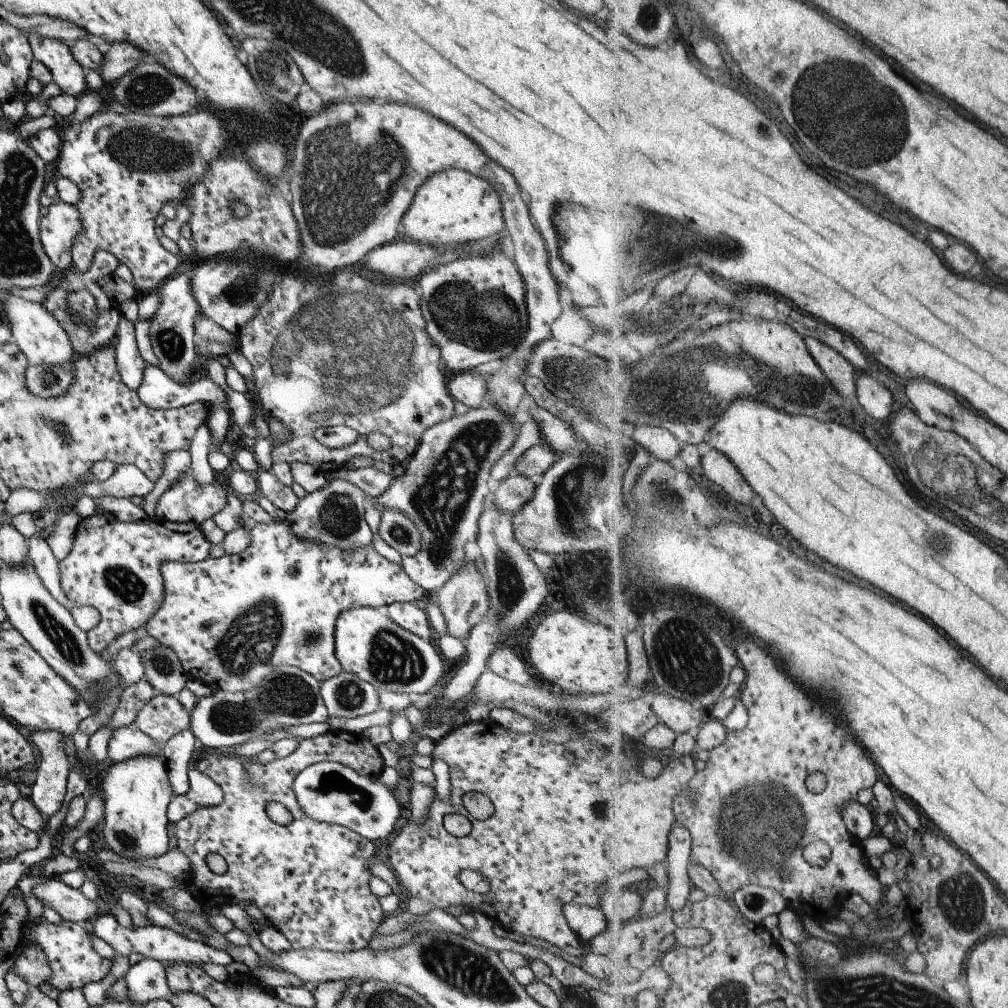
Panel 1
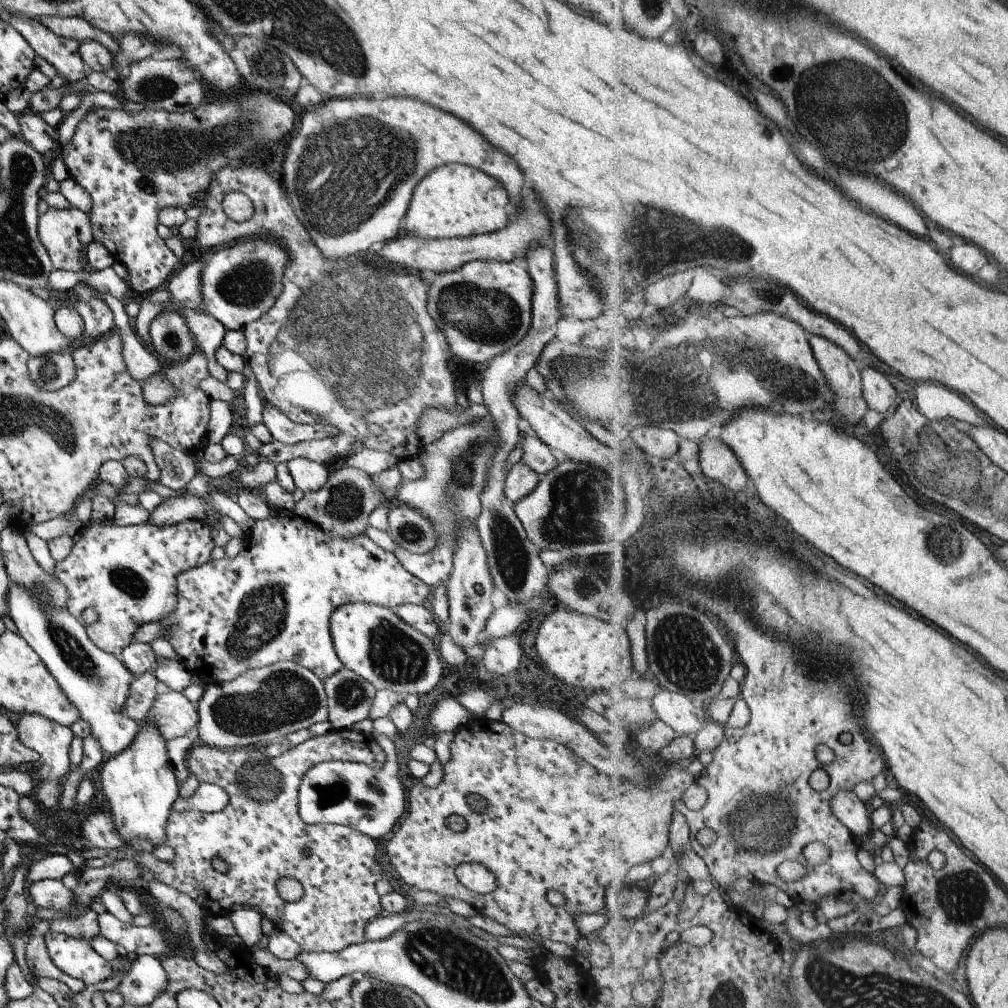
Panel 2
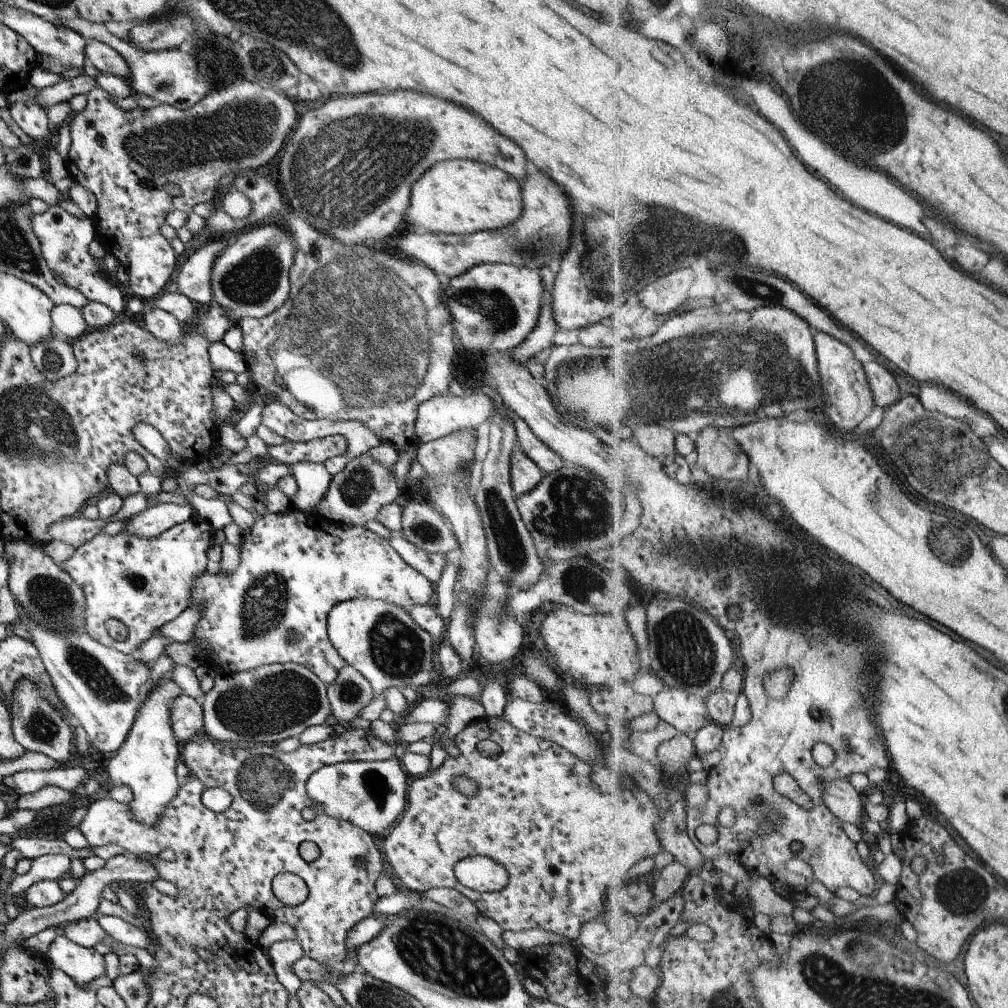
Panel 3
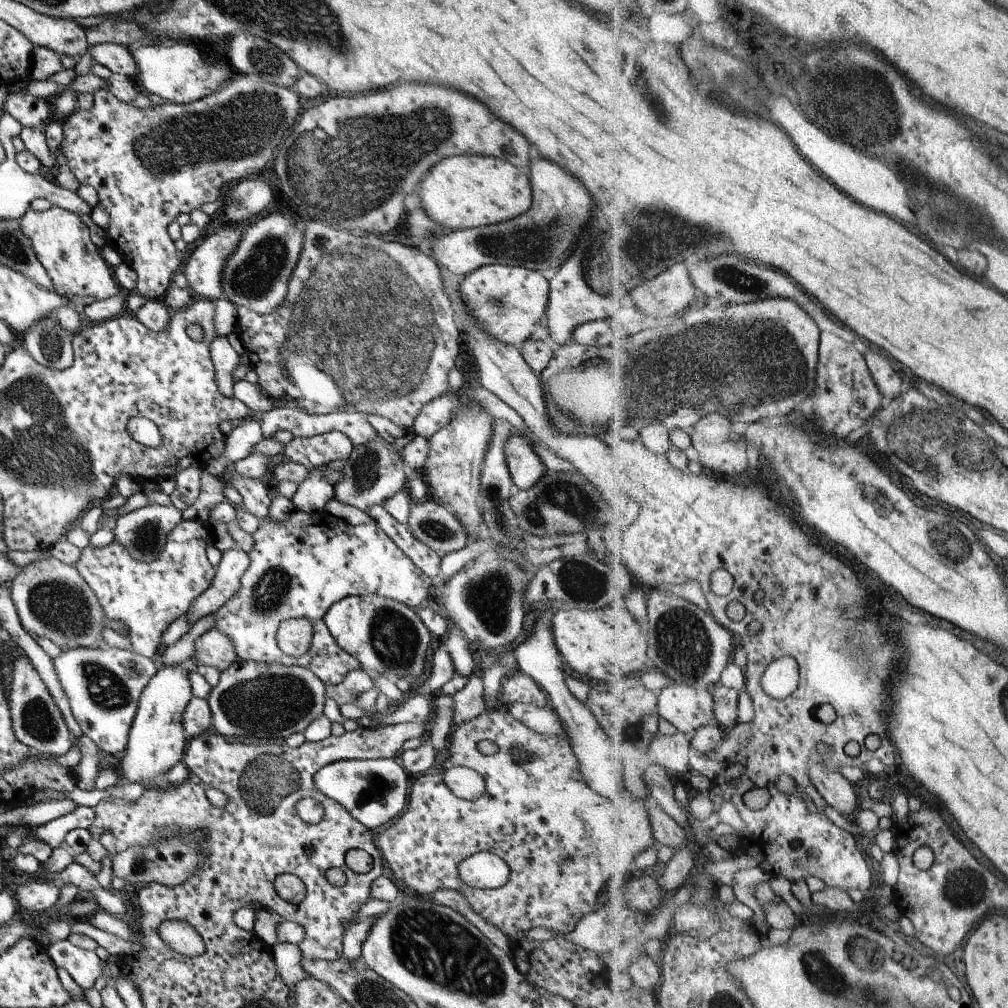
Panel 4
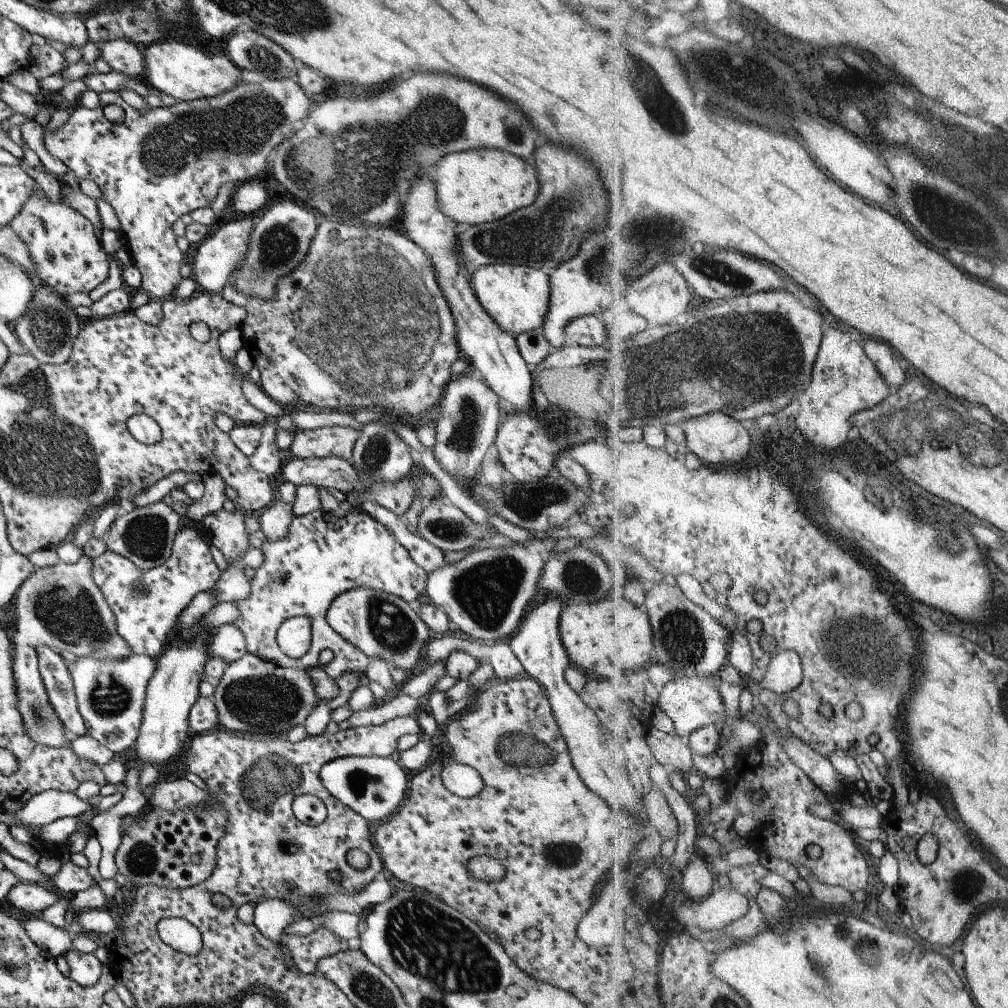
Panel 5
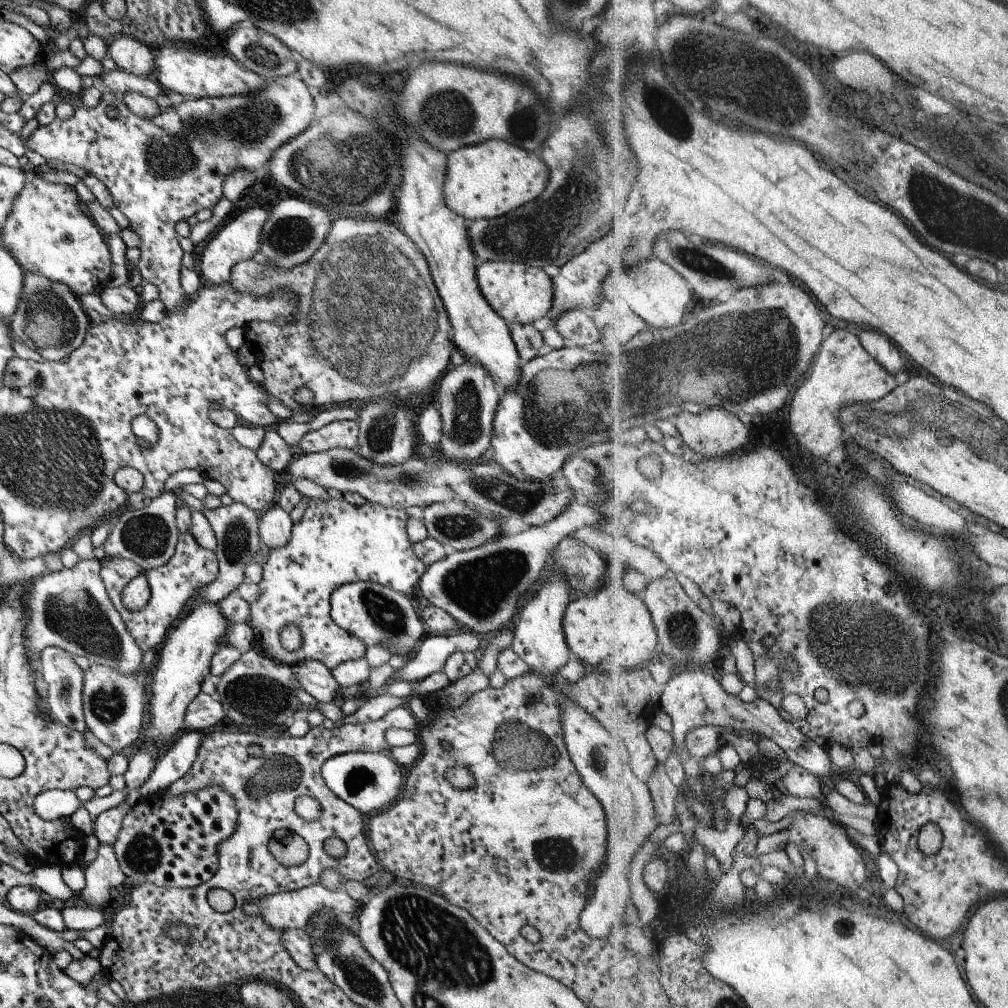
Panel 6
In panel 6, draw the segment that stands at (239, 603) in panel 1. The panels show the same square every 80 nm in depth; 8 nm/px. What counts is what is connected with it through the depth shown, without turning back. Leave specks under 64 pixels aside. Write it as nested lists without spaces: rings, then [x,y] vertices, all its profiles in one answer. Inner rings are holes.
[[[307,498],[308,503],[301,520],[292,524],[287,544],[281,548],[269,549],[266,562],[262,566],[262,577],[257,584],[261,595],[257,602],[249,605],[250,620],[247,624],[254,630],[255,645],[259,652],[279,664],[290,665],[295,661],[311,659],[322,662],[329,670],[344,660],[363,657],[366,644],[355,635],[340,629],[330,617],[328,603],[331,591],[340,584],[355,581],[373,581],[389,587],[409,597],[416,593],[416,584],[424,573],[424,564],[415,556],[409,542],[405,525],[408,514],[405,509],[384,507],[371,501],[351,505],[342,498]],[[287,625],[295,625],[300,630],[302,645],[294,651],[285,650],[280,643],[279,633]]]

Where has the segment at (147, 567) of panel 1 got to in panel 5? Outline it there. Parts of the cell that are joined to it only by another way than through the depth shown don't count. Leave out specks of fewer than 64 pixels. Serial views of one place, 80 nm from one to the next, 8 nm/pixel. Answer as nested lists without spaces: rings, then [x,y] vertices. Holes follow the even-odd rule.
[[[180,526],[167,560],[149,570],[139,570],[127,558],[109,550],[90,561],[91,578],[116,618],[116,629],[121,640],[133,655],[148,656],[154,660],[170,640],[180,612],[197,593],[213,589],[220,574],[208,544],[193,526]],[[139,584],[143,586],[142,596],[137,596],[135,592],[135,586]]]

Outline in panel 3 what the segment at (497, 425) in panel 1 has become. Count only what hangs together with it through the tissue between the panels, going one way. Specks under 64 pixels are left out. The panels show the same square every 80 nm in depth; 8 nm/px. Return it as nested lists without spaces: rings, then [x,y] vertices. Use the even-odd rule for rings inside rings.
[[[399,530],[390,532],[389,544],[397,551],[397,554],[420,575],[423,575],[435,586],[443,568],[446,556],[437,553],[428,553],[423,549],[413,546],[407,539],[401,538]]]

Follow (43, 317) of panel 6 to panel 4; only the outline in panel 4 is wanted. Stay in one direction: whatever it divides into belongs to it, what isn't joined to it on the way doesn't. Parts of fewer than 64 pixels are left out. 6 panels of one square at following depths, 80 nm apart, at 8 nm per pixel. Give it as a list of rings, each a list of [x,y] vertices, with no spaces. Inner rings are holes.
[[[54,313],[47,314],[18,337],[21,346],[41,366],[61,370],[72,363],[71,339],[74,335],[59,326]]]

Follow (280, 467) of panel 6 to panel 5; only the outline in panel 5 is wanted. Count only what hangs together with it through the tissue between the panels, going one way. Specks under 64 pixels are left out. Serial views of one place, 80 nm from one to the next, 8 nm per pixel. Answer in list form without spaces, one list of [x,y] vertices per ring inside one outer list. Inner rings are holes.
[[[265,420],[261,424],[261,436],[256,449],[248,456],[249,464],[264,475],[271,476],[280,472],[287,454],[275,445],[276,420]]]

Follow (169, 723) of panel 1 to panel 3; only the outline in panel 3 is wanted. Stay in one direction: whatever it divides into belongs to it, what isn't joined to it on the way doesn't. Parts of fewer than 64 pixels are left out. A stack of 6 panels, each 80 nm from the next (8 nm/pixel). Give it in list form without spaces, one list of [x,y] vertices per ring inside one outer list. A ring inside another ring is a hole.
[[[187,695],[173,699],[170,710],[170,727],[179,744],[195,738],[203,730],[202,706],[199,700]]]

